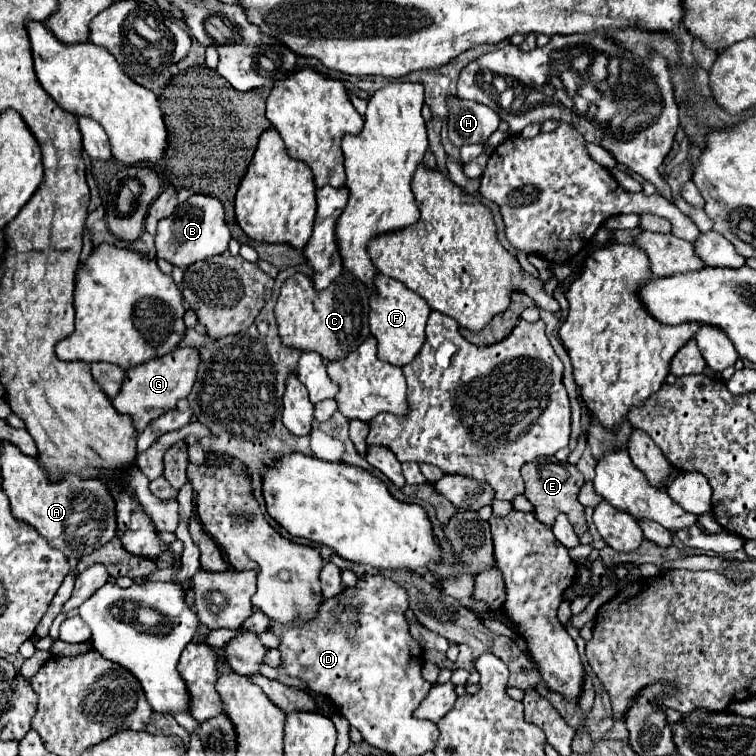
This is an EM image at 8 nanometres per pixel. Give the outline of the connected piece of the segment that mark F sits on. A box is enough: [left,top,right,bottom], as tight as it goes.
[370,274,430,366]

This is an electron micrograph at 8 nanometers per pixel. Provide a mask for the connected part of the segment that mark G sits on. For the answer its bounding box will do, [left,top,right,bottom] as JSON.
[114,346,202,434]

